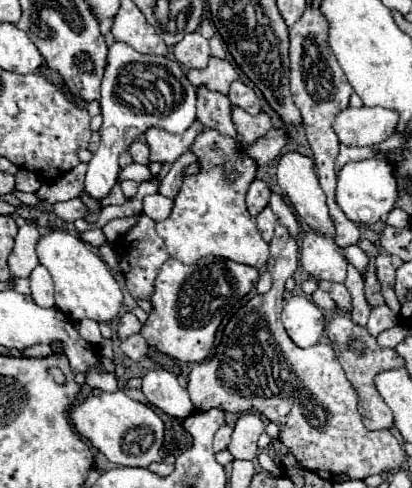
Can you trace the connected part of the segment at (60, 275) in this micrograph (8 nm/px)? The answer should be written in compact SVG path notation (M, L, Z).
M52 231L44 237L40 237L36 245L36 253L40 263L50 271L54 279L54 299L56 307L66 313L72 321L82 319L94 319L98 323L112 323L118 313L124 299L124 293L110 271L110 267L104 263L104 259L82 239L68 235L66 231Z

